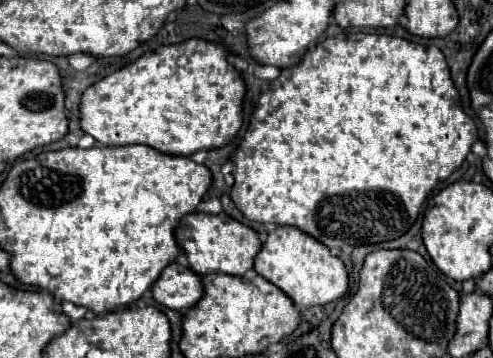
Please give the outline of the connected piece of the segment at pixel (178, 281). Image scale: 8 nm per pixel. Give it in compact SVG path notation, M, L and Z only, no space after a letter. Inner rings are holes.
M172 262L154 282L152 296L166 308L186 312L192 304L196 304L196 300L200 300L200 296L204 296L204 292L196 272L192 272L186 264Z

